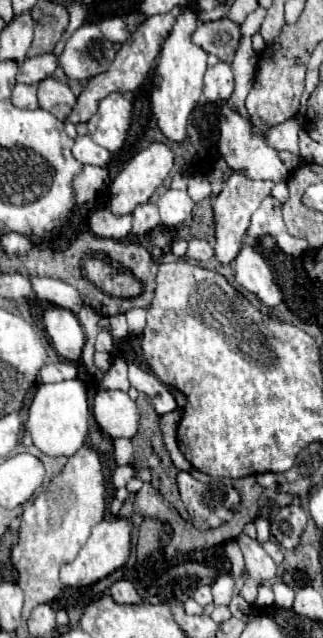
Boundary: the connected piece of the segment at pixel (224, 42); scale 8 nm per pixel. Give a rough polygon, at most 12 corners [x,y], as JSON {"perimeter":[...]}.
{"perimeter":[[229,18],[201,22],[193,42],[231,64],[241,26]]}

